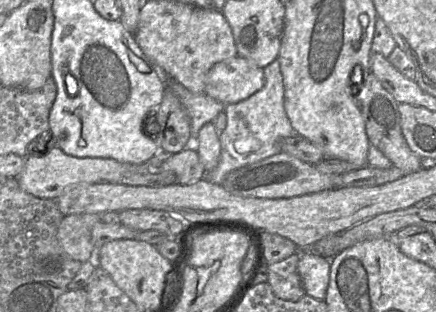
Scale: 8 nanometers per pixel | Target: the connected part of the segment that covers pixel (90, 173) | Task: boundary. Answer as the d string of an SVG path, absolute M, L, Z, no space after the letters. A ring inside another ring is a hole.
M54 147L43 156L27 155L24 168L16 177L20 188L41 199L56 199L68 186L78 183L119 183L121 179L137 173L159 173L161 163L171 154L158 151L143 164L121 163L110 158L78 158Z

